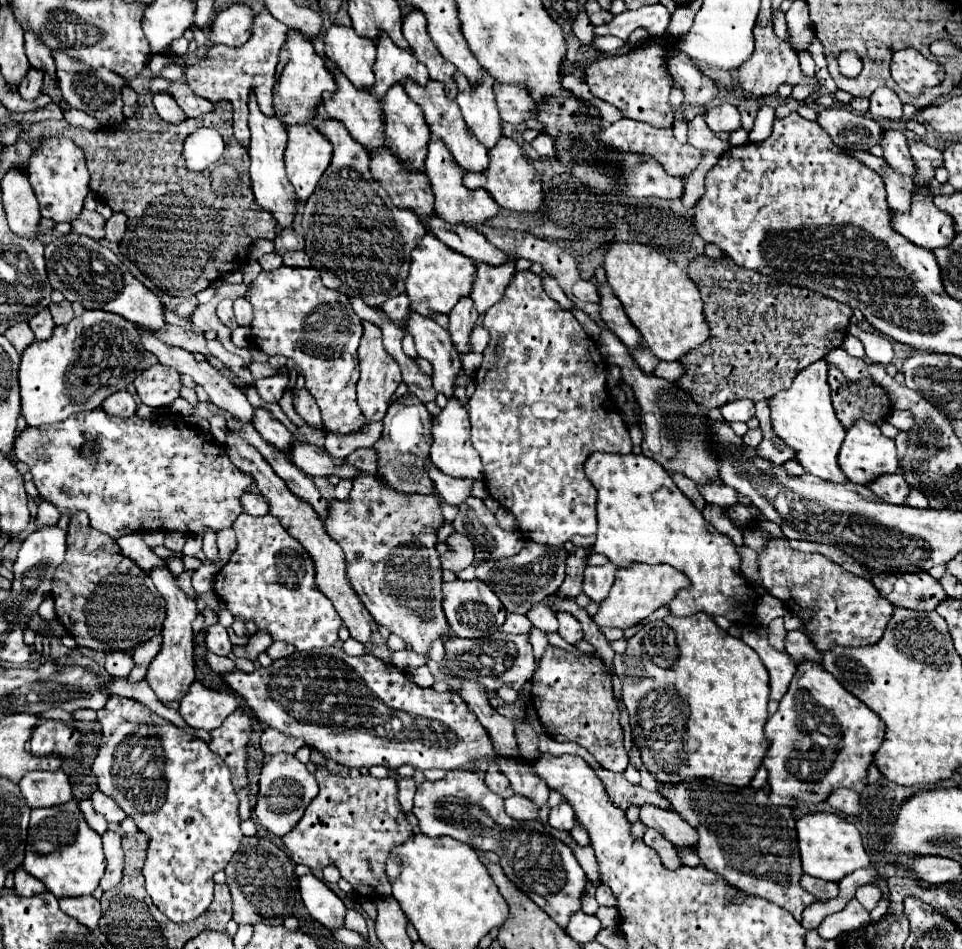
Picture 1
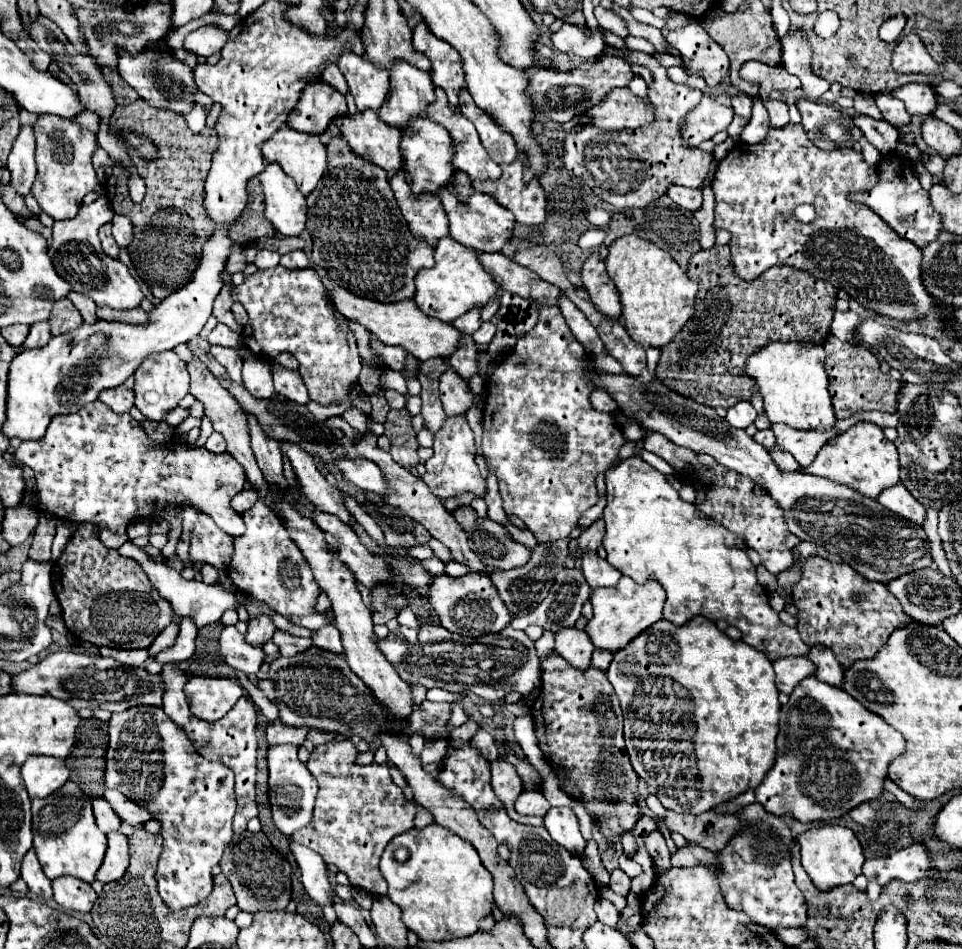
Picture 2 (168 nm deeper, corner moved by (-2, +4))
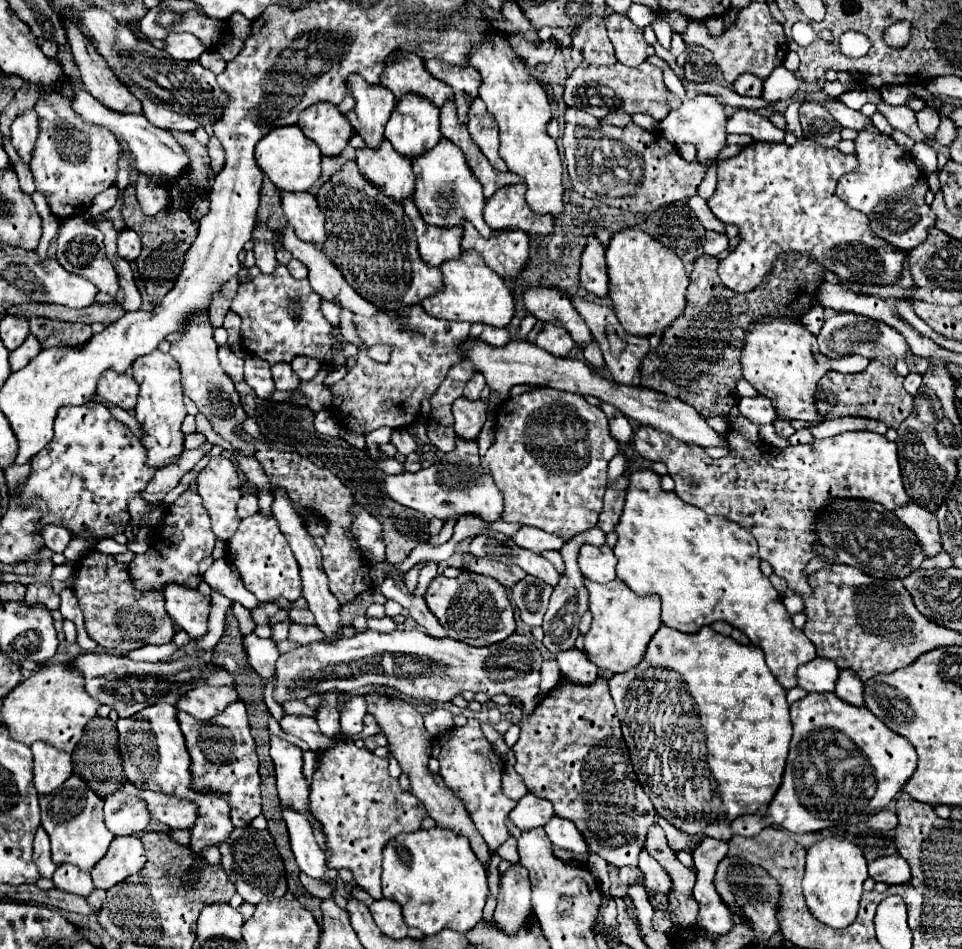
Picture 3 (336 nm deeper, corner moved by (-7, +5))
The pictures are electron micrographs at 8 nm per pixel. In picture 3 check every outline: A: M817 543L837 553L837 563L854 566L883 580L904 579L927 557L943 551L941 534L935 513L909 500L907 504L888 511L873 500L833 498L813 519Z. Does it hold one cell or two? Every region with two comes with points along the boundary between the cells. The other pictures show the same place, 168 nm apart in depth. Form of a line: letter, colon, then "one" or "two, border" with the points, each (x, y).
A: two, border (893, 511), (911, 529), (911, 532), (919, 541), (923, 552), (927, 556)

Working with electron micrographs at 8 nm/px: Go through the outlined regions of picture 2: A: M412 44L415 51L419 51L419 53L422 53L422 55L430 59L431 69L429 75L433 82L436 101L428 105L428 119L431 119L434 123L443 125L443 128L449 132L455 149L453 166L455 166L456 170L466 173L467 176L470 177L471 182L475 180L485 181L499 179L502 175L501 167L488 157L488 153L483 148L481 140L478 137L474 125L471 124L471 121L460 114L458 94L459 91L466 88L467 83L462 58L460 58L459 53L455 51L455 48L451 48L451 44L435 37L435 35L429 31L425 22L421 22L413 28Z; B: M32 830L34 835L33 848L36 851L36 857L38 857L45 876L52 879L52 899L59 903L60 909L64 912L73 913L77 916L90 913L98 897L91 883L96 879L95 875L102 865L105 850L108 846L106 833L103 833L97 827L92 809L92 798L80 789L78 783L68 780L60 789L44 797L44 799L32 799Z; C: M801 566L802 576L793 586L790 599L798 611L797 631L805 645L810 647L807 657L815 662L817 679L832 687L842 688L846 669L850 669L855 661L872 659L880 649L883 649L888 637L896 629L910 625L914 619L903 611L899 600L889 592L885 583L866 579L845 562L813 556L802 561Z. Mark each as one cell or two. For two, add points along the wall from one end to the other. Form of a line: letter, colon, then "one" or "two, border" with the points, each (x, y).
A: two, border (434, 88), (439, 87), (444, 92), (447, 97), (448, 106), (459, 114)
B: two, border (52, 880), (61, 875), (70, 875), (76, 876), (80, 880), (85, 880), (90, 884)
C: two, border (810, 647), (816, 644), (826, 646), (845, 669)

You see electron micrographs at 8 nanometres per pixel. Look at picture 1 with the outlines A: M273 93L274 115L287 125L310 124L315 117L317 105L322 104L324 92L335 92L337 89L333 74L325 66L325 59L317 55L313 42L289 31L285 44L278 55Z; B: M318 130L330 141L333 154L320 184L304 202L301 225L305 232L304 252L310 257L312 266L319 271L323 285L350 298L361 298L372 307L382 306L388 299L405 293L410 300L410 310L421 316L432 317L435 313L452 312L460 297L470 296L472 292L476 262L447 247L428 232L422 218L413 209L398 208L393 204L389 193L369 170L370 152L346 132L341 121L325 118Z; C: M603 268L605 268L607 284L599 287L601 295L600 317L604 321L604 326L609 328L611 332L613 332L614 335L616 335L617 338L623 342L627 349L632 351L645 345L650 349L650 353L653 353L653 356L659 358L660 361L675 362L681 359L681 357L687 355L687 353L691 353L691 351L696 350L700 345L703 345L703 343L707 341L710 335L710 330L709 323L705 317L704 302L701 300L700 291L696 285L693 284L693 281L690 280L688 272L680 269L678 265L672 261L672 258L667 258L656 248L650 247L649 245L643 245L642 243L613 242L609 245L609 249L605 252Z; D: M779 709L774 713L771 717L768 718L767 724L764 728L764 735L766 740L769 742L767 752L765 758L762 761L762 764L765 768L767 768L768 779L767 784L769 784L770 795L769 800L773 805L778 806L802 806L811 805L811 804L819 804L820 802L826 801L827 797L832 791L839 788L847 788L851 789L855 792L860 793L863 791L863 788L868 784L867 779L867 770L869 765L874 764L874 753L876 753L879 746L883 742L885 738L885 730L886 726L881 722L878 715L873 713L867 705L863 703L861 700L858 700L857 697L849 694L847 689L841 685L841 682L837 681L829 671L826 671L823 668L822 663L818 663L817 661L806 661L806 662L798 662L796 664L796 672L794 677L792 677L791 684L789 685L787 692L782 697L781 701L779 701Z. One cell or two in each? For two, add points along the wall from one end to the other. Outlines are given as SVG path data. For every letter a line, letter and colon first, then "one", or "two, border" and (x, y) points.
A: one
B: two, border (427, 231), (410, 253), (409, 270), (404, 281), (405, 292)
C: two, border (608, 283), (612, 292), (622, 304), (626, 316), (639, 331), (644, 344)
D: one

